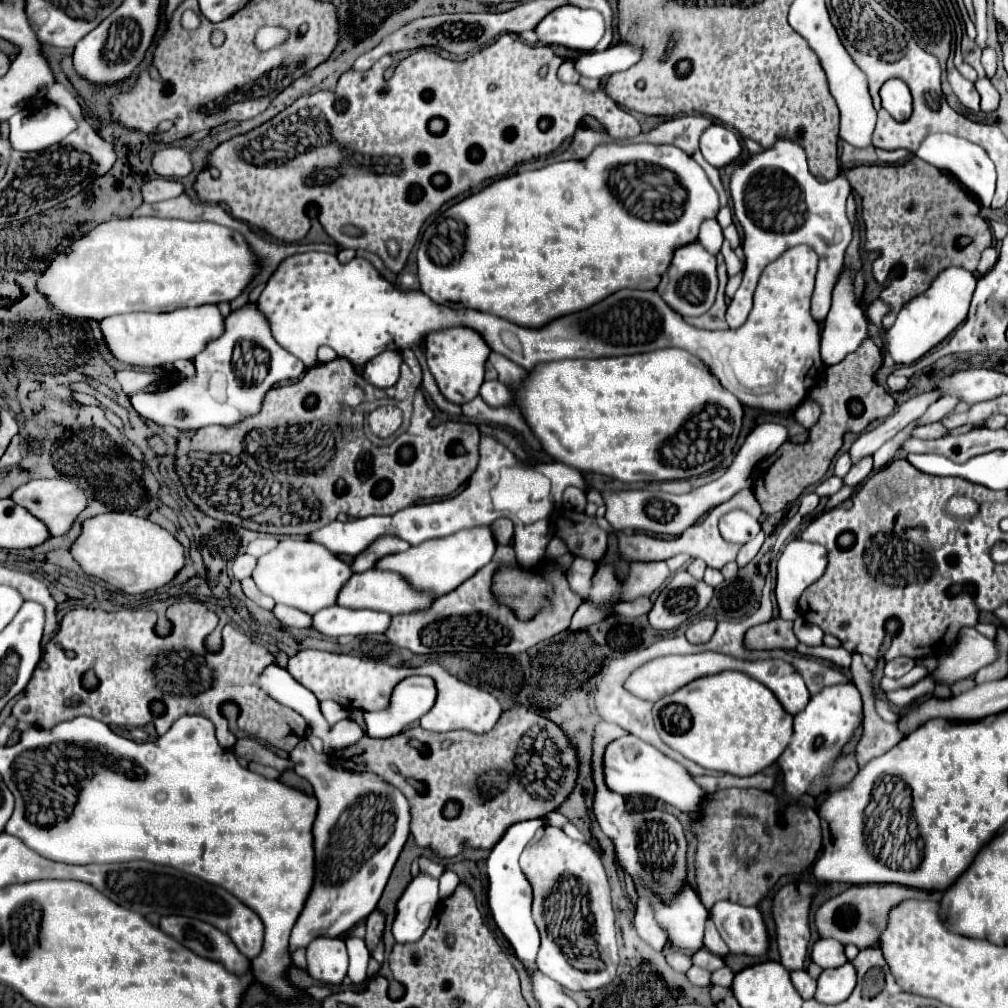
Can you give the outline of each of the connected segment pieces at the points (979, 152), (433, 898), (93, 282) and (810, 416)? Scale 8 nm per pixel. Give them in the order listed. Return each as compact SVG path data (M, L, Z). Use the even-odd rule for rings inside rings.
M934 133L928 135L920 149L916 151L916 157L928 161L930 165L938 167L940 171L948 171L964 189L968 189L972 195L976 195L976 199L980 201L982 207L990 207L992 195L994 195L994 185L996 185L996 171L994 171L994 163L988 157L988 153L978 147L972 141L966 141L962 137L950 135L950 133Z
M418 875L412 879L398 901L398 915L392 925L398 943L414 943L422 939L438 899L438 879L432 879L430 875Z
M128 217L110 219L72 241L50 261L38 277L38 293L48 299L48 305L62 315L100 321L110 315L150 311L168 313L180 307L196 307L204 303L232 301L258 273L258 261L248 249L244 237L228 227L208 221L180 221L160 217Z
M808 397L794 411L795 420L806 429L816 423L821 413L819 405Z

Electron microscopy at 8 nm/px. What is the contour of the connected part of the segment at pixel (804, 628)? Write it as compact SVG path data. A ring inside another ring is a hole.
M798 617L798 619L794 621L794 635L796 635L796 639L798 639L800 643L804 643L804 645L820 645L820 643L822 643L822 637L824 637L824 633L822 633L820 627L808 623L808 621L802 619L802 617Z

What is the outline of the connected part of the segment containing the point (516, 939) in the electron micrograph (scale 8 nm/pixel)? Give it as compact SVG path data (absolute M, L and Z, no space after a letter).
M532 819L532 821L520 821L516 825L510 825L504 837L492 847L492 853L486 861L486 873L488 873L488 905L490 913L502 931L502 935L510 941L516 957L522 963L532 963L536 959L538 947L540 947L540 935L538 929L532 921L530 915L530 905L532 905L532 889L530 883L526 881L524 873L520 871L518 857L530 837L534 837L536 829L544 825L544 819Z

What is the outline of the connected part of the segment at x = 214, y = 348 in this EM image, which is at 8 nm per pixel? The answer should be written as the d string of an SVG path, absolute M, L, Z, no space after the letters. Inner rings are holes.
M246 303L244 307L232 311L224 321L224 333L206 345L206 349L196 355L196 377L194 379L176 379L168 389L160 393L136 393L130 397L132 407L144 417L160 425L172 425L176 429L200 429L206 425L234 425L244 417L250 417L260 411L260 401L264 393L278 381L300 379L306 371L304 363L292 353L284 351L272 339L272 331L264 313L258 311L258 303ZM240 341L254 341L270 353L268 375L262 383L246 383L236 375L232 365L232 351Z

